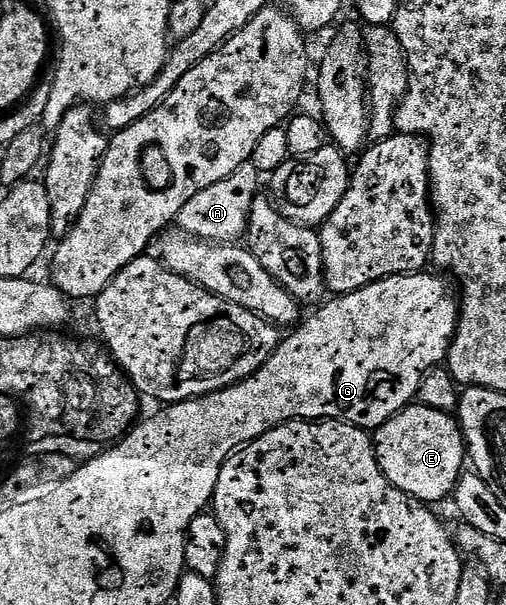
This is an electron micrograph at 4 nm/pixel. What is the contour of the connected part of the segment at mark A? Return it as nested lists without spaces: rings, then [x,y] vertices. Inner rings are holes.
[[[251,161],[243,163],[230,177],[218,181],[218,185],[210,185],[210,189],[202,189],[202,193],[194,193],[194,197],[182,205],[178,224],[188,231],[189,236],[212,243],[224,244],[239,240],[250,217],[251,203],[261,190],[260,179],[262,173]]]

